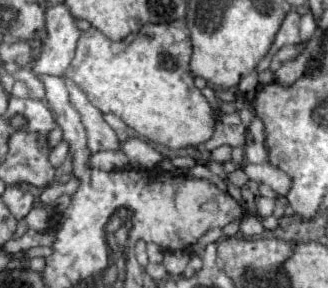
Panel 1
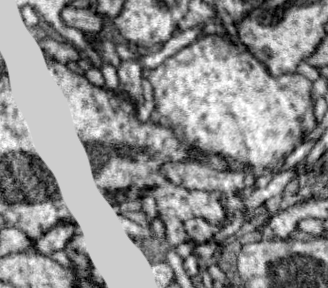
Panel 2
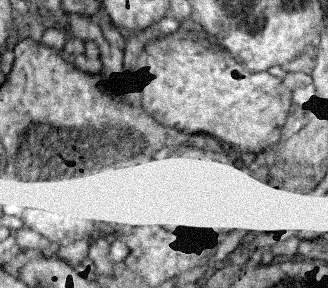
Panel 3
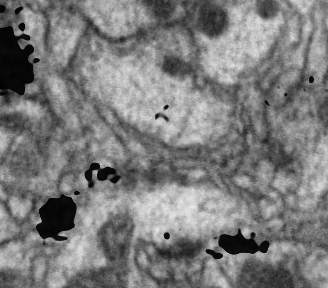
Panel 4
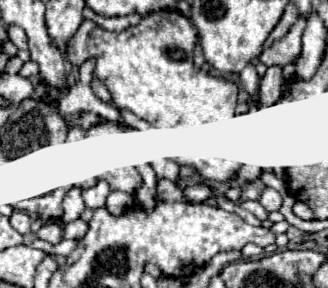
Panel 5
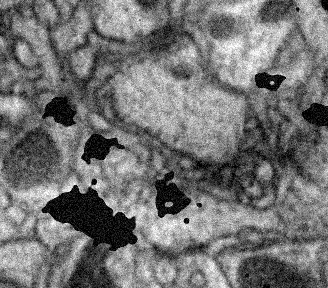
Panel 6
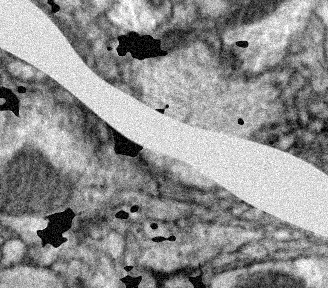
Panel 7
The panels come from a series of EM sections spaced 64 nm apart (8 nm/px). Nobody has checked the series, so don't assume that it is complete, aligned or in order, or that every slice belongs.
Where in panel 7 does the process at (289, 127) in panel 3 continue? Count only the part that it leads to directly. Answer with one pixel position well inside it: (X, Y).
(285, 142)

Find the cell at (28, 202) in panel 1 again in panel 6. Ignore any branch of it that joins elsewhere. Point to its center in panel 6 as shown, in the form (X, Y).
(14, 213)

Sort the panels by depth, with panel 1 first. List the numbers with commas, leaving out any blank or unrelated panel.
1, 4, 5, 6, 7, 2, 3

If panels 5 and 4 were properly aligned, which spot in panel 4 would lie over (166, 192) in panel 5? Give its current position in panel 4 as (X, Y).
(162, 175)

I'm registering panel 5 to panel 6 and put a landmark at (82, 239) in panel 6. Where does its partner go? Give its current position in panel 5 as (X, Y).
(85, 253)

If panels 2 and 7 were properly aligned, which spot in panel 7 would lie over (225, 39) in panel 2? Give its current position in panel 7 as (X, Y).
(208, 44)

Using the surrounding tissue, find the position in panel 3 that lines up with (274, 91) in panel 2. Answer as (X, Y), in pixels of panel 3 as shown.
(243, 87)

